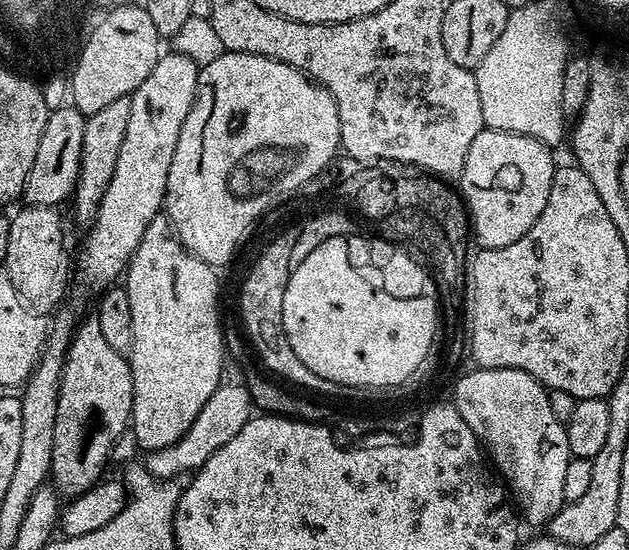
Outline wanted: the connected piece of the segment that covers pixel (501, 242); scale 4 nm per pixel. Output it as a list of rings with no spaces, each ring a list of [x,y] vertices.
[[[485,127],[478,138],[470,142],[464,169],[458,177],[458,191],[464,207],[468,209],[471,235],[480,248],[510,246],[510,242],[518,242],[518,238],[522,238],[522,234],[526,234],[526,230],[530,230],[530,226],[538,222],[542,210],[546,210],[546,198],[550,198],[550,182],[558,167],[557,161],[552,161],[552,152],[549,145],[529,136]]]

